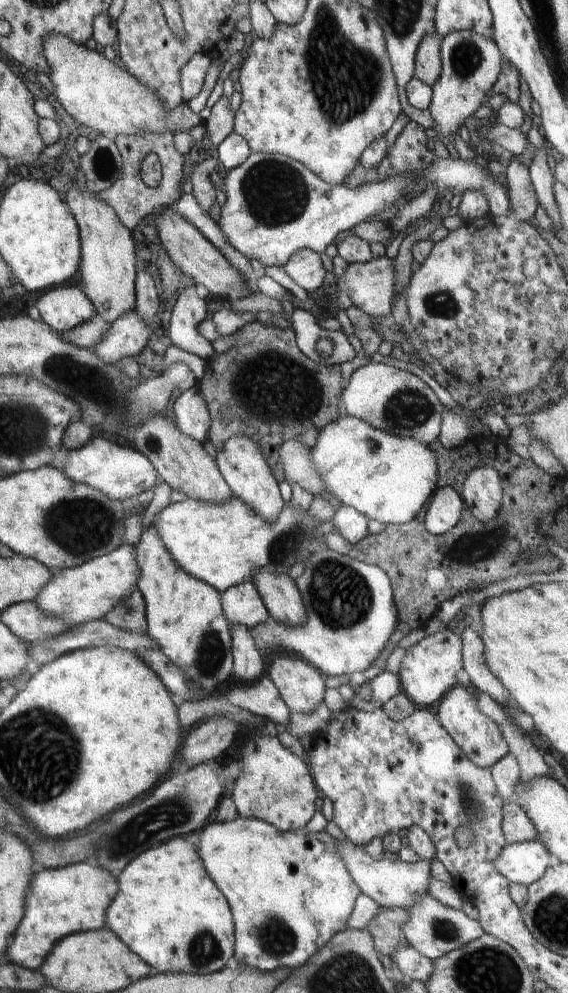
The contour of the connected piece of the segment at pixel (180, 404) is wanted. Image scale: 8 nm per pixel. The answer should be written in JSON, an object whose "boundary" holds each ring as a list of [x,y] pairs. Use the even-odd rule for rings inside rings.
{"boundary":[[[198,382],[192,388],[182,390],[172,408],[170,416],[176,426],[188,437],[203,444],[209,433],[211,418]]]}

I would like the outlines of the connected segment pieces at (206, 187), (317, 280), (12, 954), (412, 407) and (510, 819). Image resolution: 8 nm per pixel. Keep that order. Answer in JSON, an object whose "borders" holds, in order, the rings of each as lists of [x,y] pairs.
{"borders":[[[[208,158],[200,161],[192,171],[191,181],[193,184],[194,198],[198,204],[209,214],[210,207],[216,201],[216,186],[211,179],[211,174],[219,168],[215,158]]],[[[310,249],[294,252],[283,268],[284,272],[307,292],[320,288],[327,272],[322,265],[320,253]]],[[[86,862],[40,870],[30,883],[24,918],[12,936],[3,960],[38,971],[61,938],[106,927],[106,911],[117,895],[118,887],[117,879],[107,870]]],[[[370,362],[353,372],[348,386],[342,392],[342,406],[349,416],[367,422],[375,429],[399,437],[412,437],[427,445],[441,433],[445,406],[429,385],[408,371]]],[[[510,800],[503,806],[502,832],[507,844],[534,841],[537,838],[533,822],[520,806]]]]}

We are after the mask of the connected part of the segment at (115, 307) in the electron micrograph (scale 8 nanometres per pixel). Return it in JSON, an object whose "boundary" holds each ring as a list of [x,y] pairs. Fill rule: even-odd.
{"boundary":[[[76,180],[68,190],[66,200],[77,222],[81,238],[82,266],[79,270],[82,279],[82,292],[92,301],[95,312],[107,323],[118,320],[120,315],[135,310],[136,255],[134,239],[118,218],[114,209],[97,197],[94,191],[78,188]]]}

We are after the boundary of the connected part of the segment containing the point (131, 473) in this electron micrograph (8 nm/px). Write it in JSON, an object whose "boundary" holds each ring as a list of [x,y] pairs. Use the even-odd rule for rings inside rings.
{"boundary":[[[101,437],[90,440],[82,448],[69,451],[69,460],[61,470],[68,478],[74,479],[74,482],[93,486],[108,498],[117,501],[152,490],[160,481],[154,465],[138,450],[118,445]]]}

